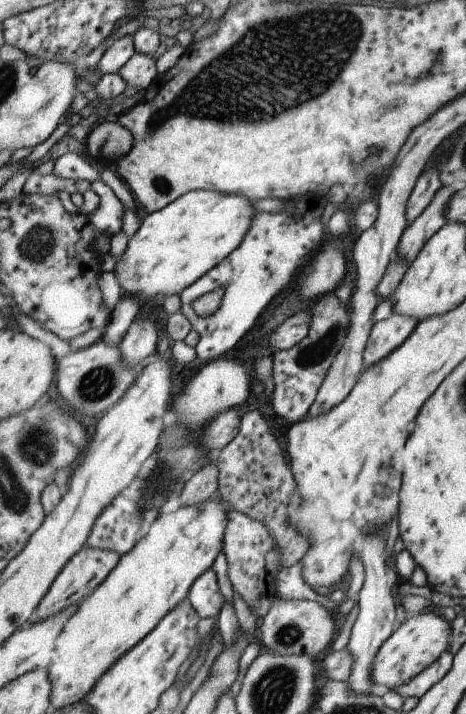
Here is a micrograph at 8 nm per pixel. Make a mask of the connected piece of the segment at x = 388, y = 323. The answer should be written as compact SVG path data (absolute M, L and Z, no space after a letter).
M392 313L390 317L374 324L365 352L364 366L373 366L390 356L414 333L419 320L407 315Z

